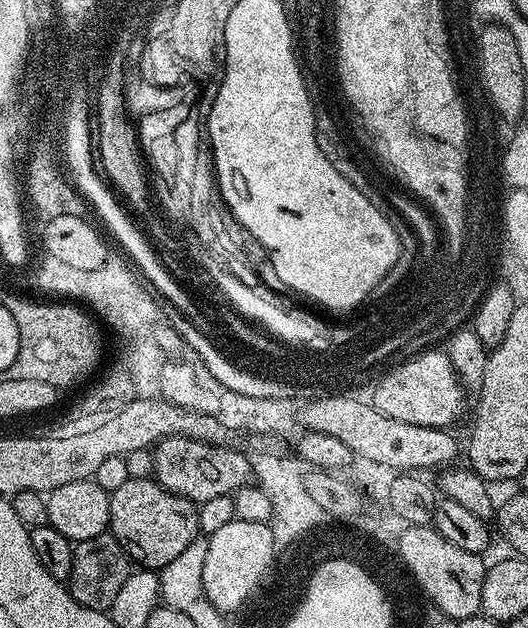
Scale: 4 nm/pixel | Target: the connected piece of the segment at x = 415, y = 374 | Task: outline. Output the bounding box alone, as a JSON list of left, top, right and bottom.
[369,349,464,427]

